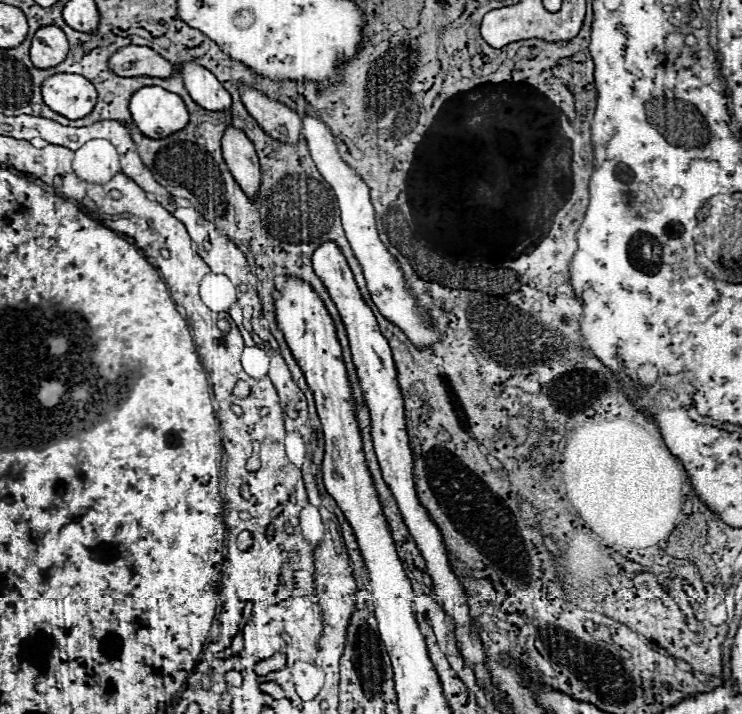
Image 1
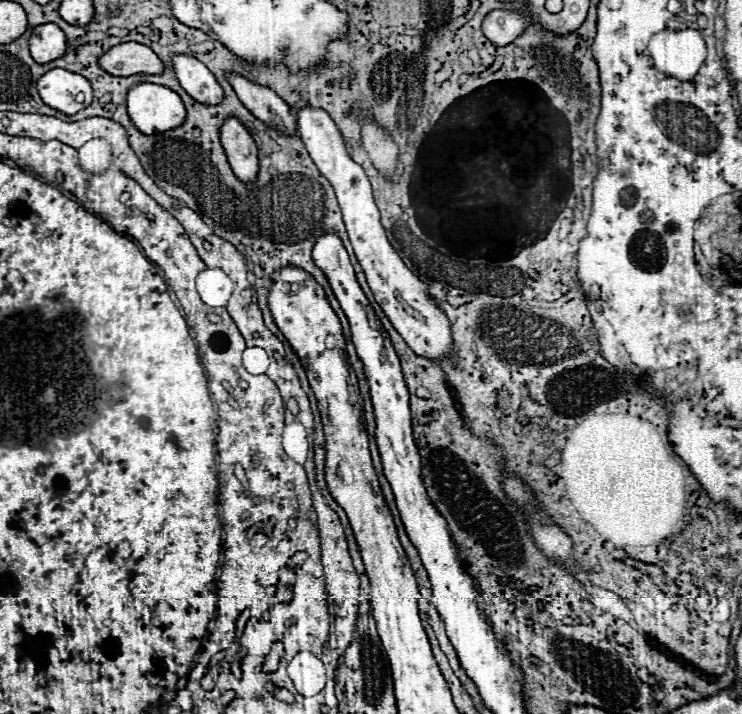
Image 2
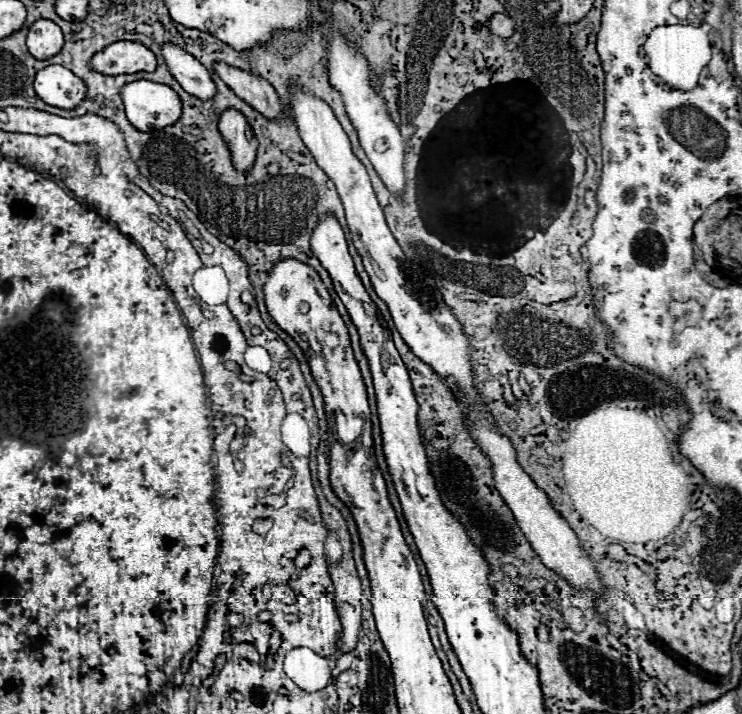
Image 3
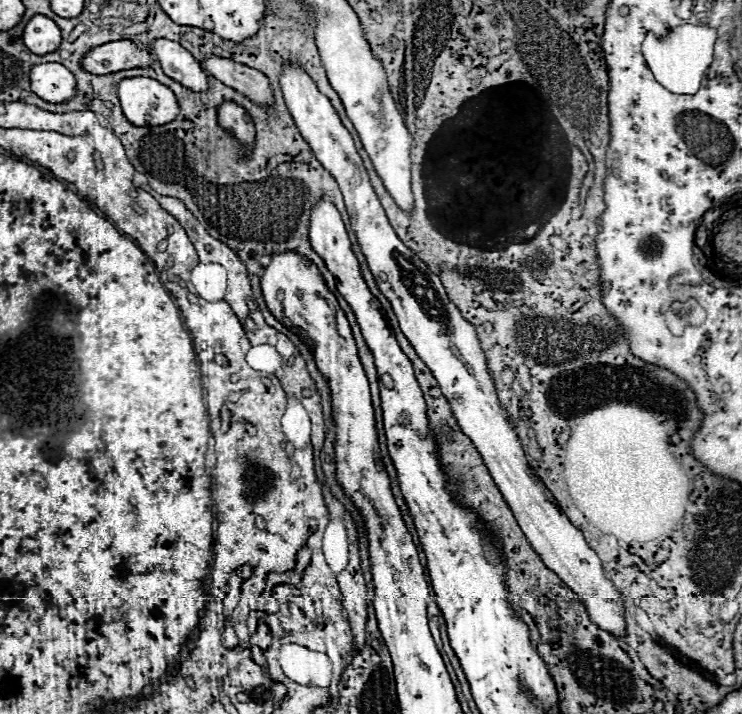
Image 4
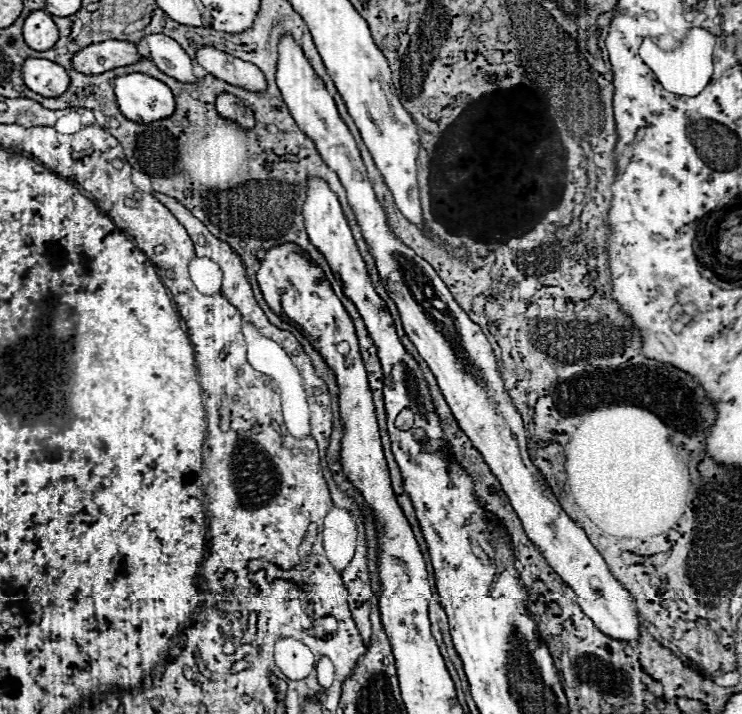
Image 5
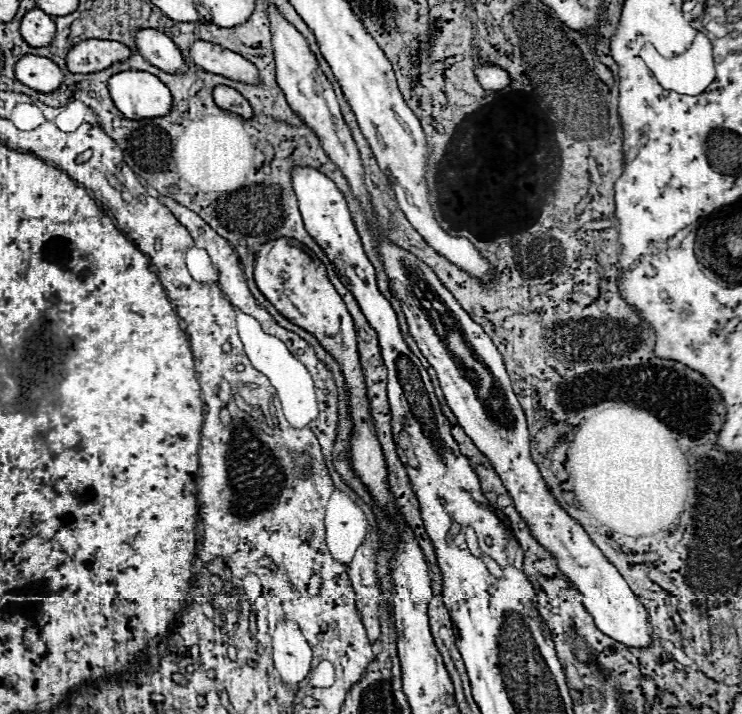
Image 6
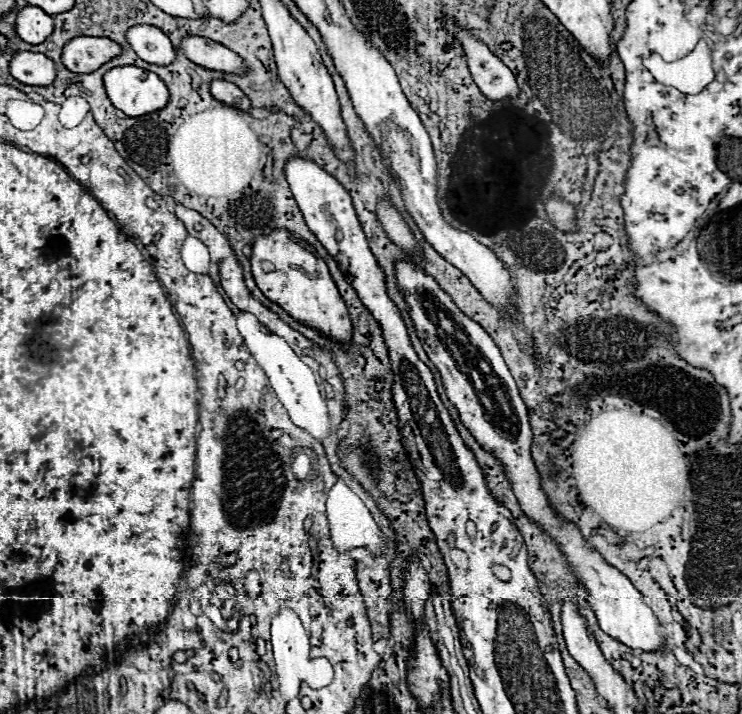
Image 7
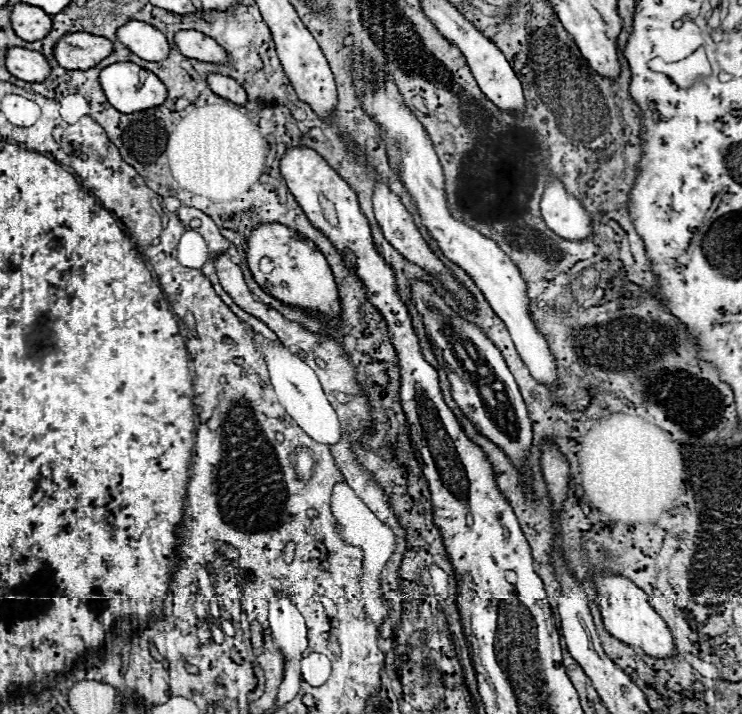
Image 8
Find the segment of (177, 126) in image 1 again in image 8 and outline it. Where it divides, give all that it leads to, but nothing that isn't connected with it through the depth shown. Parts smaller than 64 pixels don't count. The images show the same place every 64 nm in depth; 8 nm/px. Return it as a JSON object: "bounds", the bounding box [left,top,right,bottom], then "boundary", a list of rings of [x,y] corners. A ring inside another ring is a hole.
{"bounds":[98,62,166,114],"boundary":[[[132,62],[106,66],[98,80],[108,102],[124,114],[148,110],[166,100],[166,86],[158,76]]]}

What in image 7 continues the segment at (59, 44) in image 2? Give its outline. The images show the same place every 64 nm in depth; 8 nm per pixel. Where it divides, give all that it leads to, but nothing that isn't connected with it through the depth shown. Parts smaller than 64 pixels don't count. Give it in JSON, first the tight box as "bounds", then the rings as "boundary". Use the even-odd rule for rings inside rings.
{"bounds":[16,6,54,44],"boundary":[[[24,6],[16,14],[16,32],[28,44],[44,42],[54,30],[54,20],[42,8]]]}

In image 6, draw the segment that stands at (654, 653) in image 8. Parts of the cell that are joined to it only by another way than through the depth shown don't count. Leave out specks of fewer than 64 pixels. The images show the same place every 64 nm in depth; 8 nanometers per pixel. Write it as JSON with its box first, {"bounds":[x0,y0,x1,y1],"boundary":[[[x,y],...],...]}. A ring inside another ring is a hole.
{"bounds":[380,242,654,648],"boundary":[[[380,242],[380,254],[392,284],[392,294],[402,302],[408,330],[436,370],[448,406],[464,432],[492,462],[534,538],[554,554],[560,570],[580,590],[586,610],[606,636],[630,648],[648,648],[654,642],[654,628],[644,604],[630,590],[622,574],[604,558],[600,548],[592,544],[584,528],[576,524],[548,492],[530,456],[530,432],[524,410],[490,336],[460,308],[460,304],[456,304],[456,298],[442,286],[438,276],[414,254],[390,242]]]}

